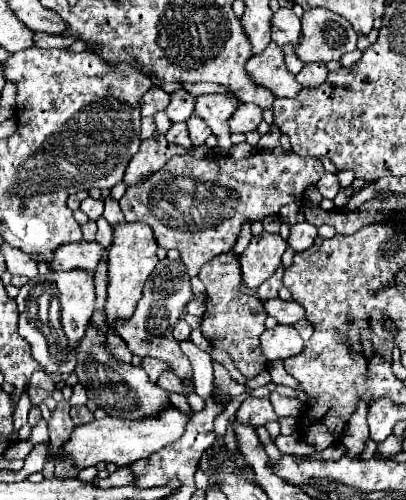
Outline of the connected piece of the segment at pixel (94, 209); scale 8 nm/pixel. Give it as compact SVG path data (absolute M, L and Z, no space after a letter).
M86 198L82 200L80 204L80 210L90 218L90 220L98 220L102 216L102 208L104 208L104 202L102 200L94 200L94 198Z

